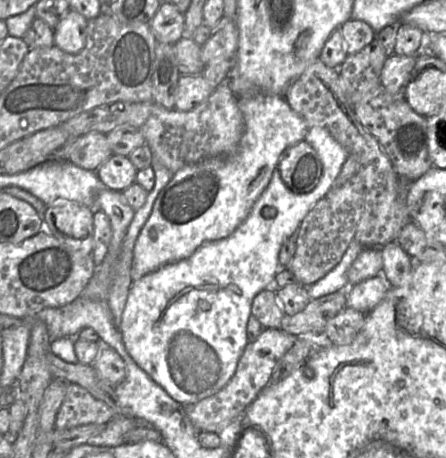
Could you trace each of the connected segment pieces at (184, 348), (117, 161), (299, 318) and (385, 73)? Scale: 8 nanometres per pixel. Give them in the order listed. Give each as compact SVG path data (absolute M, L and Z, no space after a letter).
M310 127L304 139L309 143L319 156L322 164L322 175L317 186L307 194L296 194L292 192L286 184L283 182L279 170L276 168L271 180L260 195L257 201L254 203L247 218L236 228L236 230L228 237L221 240L205 243L200 246L190 257L164 265L159 269L147 274L137 281L133 281L129 288L125 307L121 316L121 323L119 330L122 335L123 344L126 351L134 362L147 374L149 377L161 387L174 401L181 405L190 405L197 403L209 396L214 395L221 390L235 374L238 362L248 344L247 340L247 323L252 315L251 308L252 302L255 296L273 286L275 276L280 269L279 264L279 252L283 242L295 235L306 217L309 211L329 192L333 187L334 181L339 175L342 165L348 157L346 149L339 144L332 135L321 127Z
M112 154L97 170L96 174L106 188L124 191L136 183L138 170L128 156Z
M346 290L311 300L303 311L295 315L284 315L280 329L296 337L308 333L323 333L328 320L347 307L346 304Z
M417 55L387 56L380 77L380 84L394 99L405 99L405 92L415 66Z

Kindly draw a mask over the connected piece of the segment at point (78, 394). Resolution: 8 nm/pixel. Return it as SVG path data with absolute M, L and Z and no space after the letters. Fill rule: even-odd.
M67 383L64 400L56 415L55 429L66 430L89 424L105 425L113 416L112 410L86 389Z

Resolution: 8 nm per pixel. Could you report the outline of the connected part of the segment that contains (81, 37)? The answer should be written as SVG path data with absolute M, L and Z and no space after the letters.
M75 10L66 16L53 30L54 45L69 54L77 54L85 47L88 20Z

